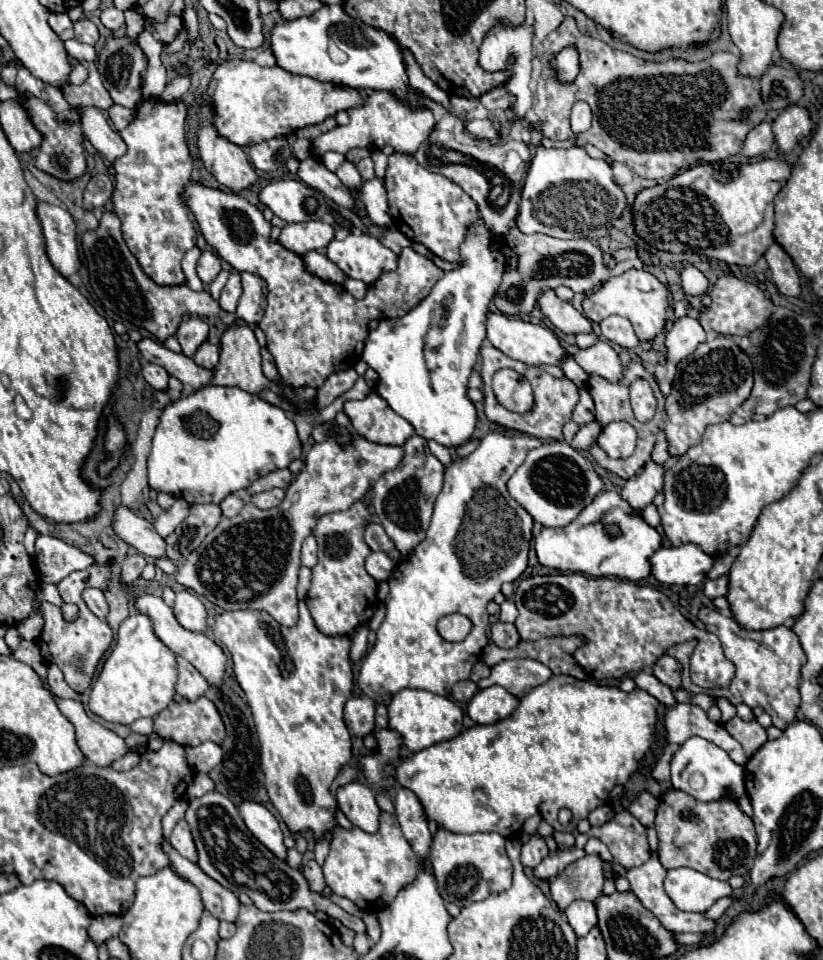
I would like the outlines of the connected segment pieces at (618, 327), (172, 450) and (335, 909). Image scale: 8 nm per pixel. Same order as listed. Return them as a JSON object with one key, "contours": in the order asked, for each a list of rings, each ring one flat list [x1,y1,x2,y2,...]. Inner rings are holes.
{"contours":[[[609,316,603,322,599,322,599,326,601,326,603,338,607,338,609,342,615,342,615,344,629,348,629,350,639,344,631,322,623,316]],[[205,386,185,398,179,398,163,410,161,422,153,436,153,448,147,458,149,486,157,492,167,492,171,496,183,498,189,504,221,502,225,496,251,486,253,480,269,474,271,470,287,468,299,456,301,442,297,428,285,410,261,400,257,394,249,394,239,388]],[[207,792,205,796,201,798,195,798,189,802,189,808,187,808,187,814,185,814,185,820,189,822,191,826,191,834,193,834,193,840,195,840,195,846,197,846,197,866,207,874,211,876,213,880,217,880,221,886,225,886,227,890,235,892,235,894,247,894,253,904,263,910,263,912,279,912,279,910,299,910,299,908,307,908,311,912,315,910,323,910,327,916,335,918,335,920,341,920,343,926,351,928,353,932,357,934,365,934,365,924,361,918,357,916,351,916,347,914,343,908,331,904,327,898,315,894,309,890,307,886,307,880,301,876,299,870,291,868,285,860,279,860,273,852,269,852,251,832,249,828,245,826,243,818,239,816,235,804,225,798,223,794,219,792],[201,806,207,806,211,810,211,816,205,818,205,822,215,822,217,826,221,826,227,834,227,844,205,844,203,836,201,836,201,830,199,830,199,808]]]}

